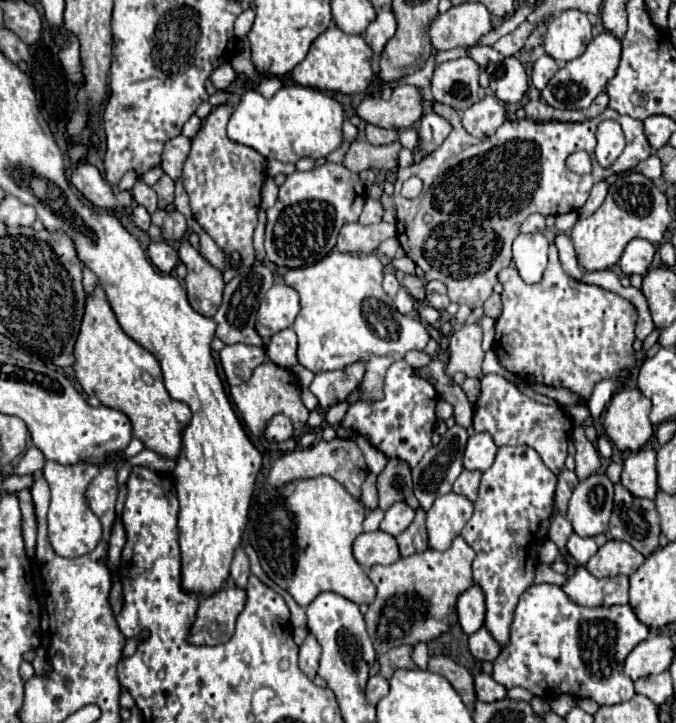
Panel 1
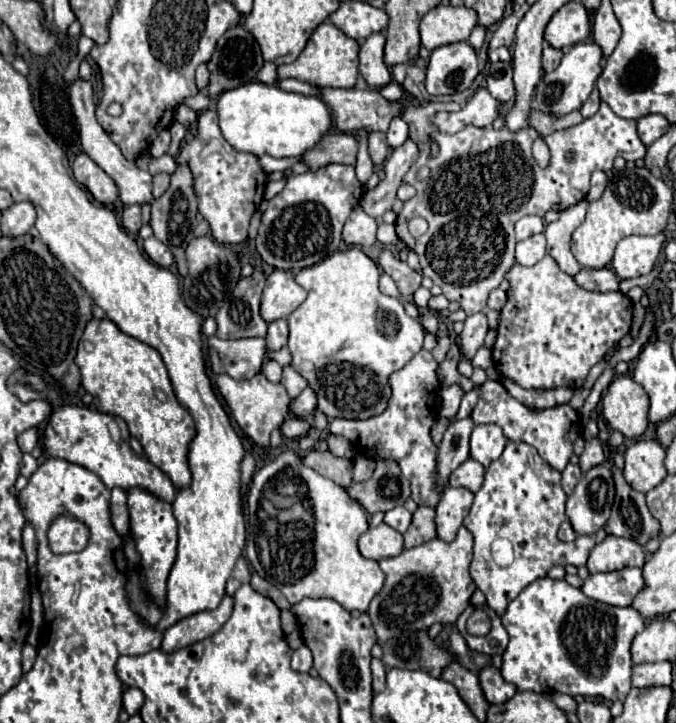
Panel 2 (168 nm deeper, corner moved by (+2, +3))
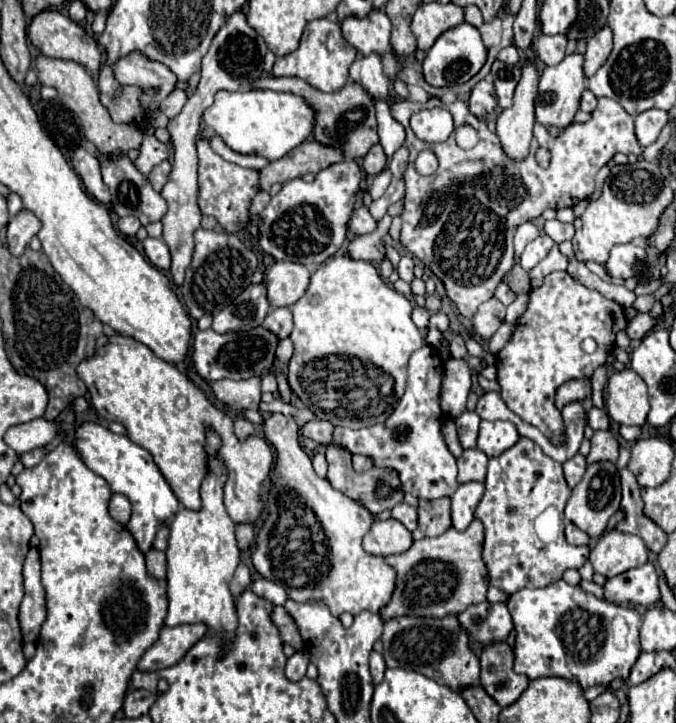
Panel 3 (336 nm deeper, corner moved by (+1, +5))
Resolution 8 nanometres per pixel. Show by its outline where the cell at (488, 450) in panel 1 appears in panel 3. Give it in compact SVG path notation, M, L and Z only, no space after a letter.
M481 420L477 448L481 448L489 458L499 456L501 452L509 450L511 446L517 444L517 440L519 440L519 432L513 422Z

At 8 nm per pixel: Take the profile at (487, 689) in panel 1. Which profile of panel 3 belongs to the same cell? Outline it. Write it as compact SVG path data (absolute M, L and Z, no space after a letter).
M493 642L481 652L481 686L499 704L509 706L529 686L529 678L513 672L513 648L507 642Z

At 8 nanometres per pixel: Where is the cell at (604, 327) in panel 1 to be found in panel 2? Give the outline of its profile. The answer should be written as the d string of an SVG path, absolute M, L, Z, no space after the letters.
M544 256L544 260L538 262L538 264L532 266L532 268L524 268L524 266L520 266L520 264L514 264L514 266L506 272L504 278L508 280L510 288L508 288L508 292L506 292L506 294L508 294L508 300L506 300L504 308L500 310L498 336L496 336L496 344L494 344L494 348L492 348L492 358L494 358L496 370L498 370L502 376L514 380L516 384L520 384L520 386L524 386L524 388L558 388L558 386L568 386L568 388L572 388L572 390L582 388L582 384L586 382L586 376L588 376L590 368L592 368L594 364L598 364L598 362L606 356L606 352L608 352L614 344L618 344L618 340L620 340L622 336L626 336L626 334L630 332L630 324L632 324L632 300L630 300L626 294L622 294L622 292L590 292L590 290L580 288L580 286L574 282L572 276L568 276L566 272L562 272L562 270L558 268L558 264L554 262L552 256Z

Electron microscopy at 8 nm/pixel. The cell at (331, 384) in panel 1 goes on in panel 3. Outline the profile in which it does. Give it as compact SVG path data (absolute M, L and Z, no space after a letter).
M271 414L263 422L263 430L277 450L277 462L271 476L271 496L265 502L267 518L255 538L255 570L281 584L291 600L323 602L333 616L343 612L357 616L363 610L377 614L391 600L395 570L385 558L371 556L361 546L363 534L373 524L371 512L315 474L311 458L299 442L293 442L299 438L299 426L291 418Z

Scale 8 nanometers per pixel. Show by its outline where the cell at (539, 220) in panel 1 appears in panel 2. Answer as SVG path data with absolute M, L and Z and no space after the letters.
M524 216L516 222L516 240L526 240L542 230L544 230L544 220L540 216Z

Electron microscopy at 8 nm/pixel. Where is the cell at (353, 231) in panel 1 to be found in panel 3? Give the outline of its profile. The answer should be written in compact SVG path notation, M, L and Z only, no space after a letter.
M357 206L357 208L353 210L349 228L351 228L351 232L355 232L357 236L361 236L361 234L373 232L373 230L377 228L377 222L373 220L373 216L369 214L369 210L367 210L365 206Z

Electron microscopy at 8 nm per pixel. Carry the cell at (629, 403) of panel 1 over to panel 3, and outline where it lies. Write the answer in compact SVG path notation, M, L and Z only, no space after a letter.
M623 368L611 374L605 404L609 416L617 424L635 424L643 426L649 414L649 400L647 400L647 386L639 374L631 368Z

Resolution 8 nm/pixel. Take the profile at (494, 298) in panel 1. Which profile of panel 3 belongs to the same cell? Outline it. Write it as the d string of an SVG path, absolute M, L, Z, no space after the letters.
M501 282L501 284L497 286L497 290L495 290L495 298L499 298L505 306L509 306L509 304L517 298L517 294L515 294L513 290L509 290L507 282Z

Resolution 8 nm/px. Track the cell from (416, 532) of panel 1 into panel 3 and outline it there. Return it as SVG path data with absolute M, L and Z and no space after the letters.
M437 498L437 500L419 500L417 512L419 512L419 526L413 532L413 538L425 538L425 536L439 536L447 528L451 528L451 500Z

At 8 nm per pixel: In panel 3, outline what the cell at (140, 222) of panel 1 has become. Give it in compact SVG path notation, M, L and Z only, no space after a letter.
M125 216L125 218L119 218L119 222L117 222L117 230L129 238L133 238L139 228L141 228L141 224L135 216Z

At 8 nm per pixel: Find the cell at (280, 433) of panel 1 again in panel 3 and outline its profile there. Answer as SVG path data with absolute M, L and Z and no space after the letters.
M311 420L301 428L305 438L311 438L317 444L331 444L333 442L333 424L327 420Z

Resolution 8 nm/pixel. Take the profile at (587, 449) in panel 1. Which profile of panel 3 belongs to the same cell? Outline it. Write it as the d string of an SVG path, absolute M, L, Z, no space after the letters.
M597 430L595 436L591 438L591 452L587 456L587 462L601 462L601 460L609 460L609 462L617 462L619 456L619 442L613 436L611 430Z

